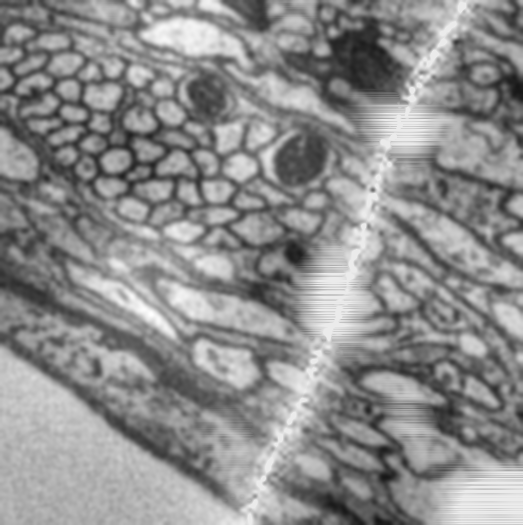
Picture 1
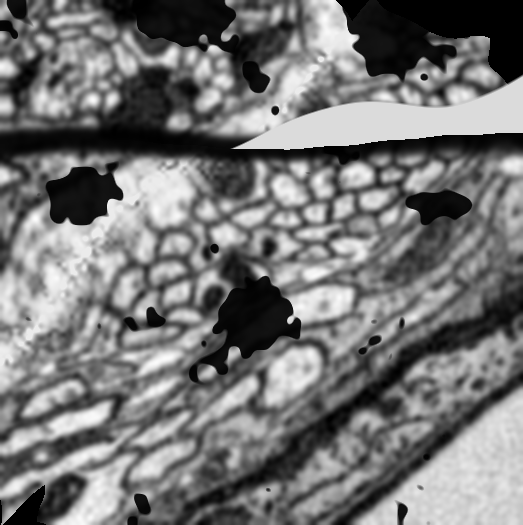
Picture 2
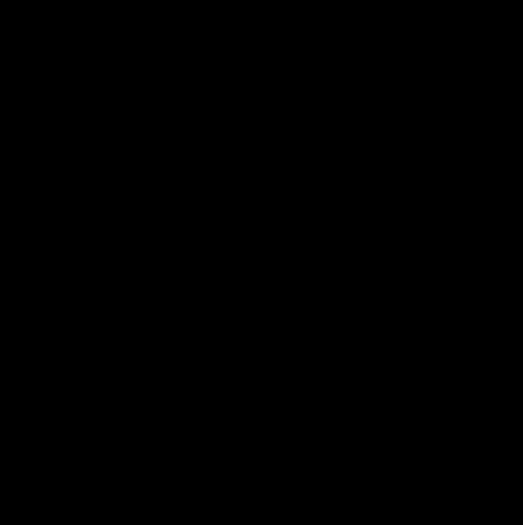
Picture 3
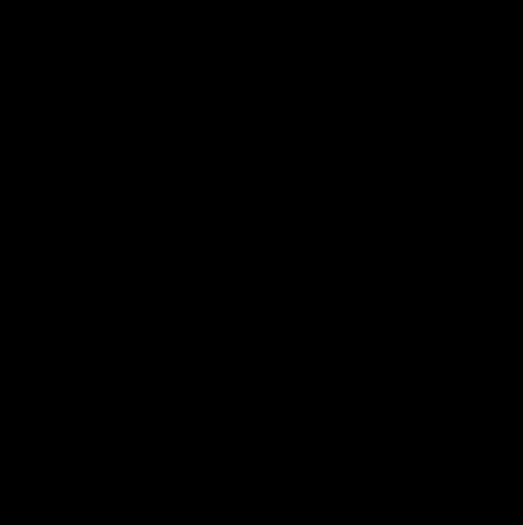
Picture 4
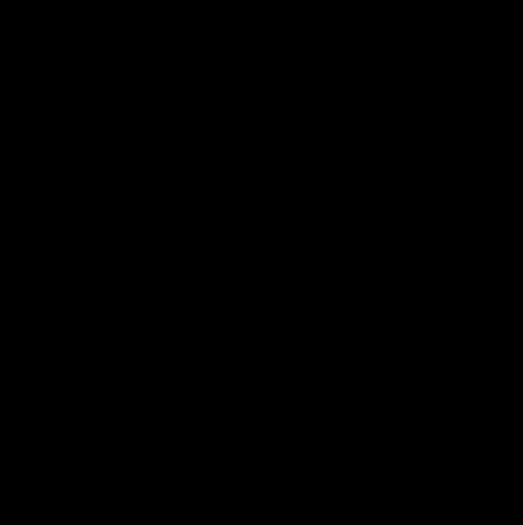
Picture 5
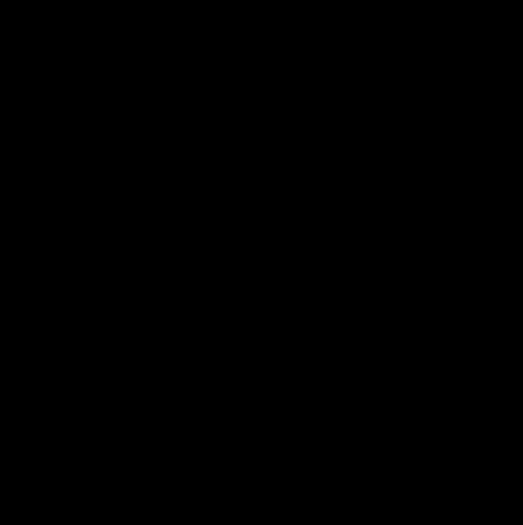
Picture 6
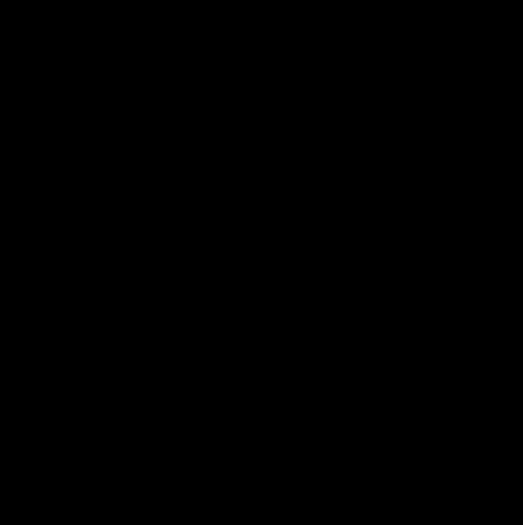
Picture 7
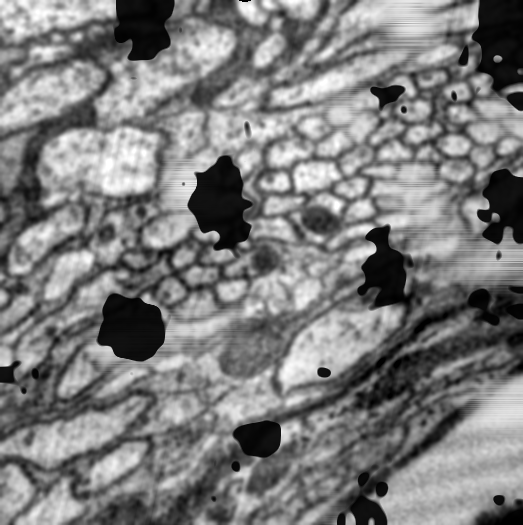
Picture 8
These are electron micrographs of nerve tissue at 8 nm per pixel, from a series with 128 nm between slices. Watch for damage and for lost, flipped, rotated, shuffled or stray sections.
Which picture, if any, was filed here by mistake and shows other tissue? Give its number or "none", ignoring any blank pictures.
none

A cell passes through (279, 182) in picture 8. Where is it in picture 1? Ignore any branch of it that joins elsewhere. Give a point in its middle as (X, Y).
(296, 163)

